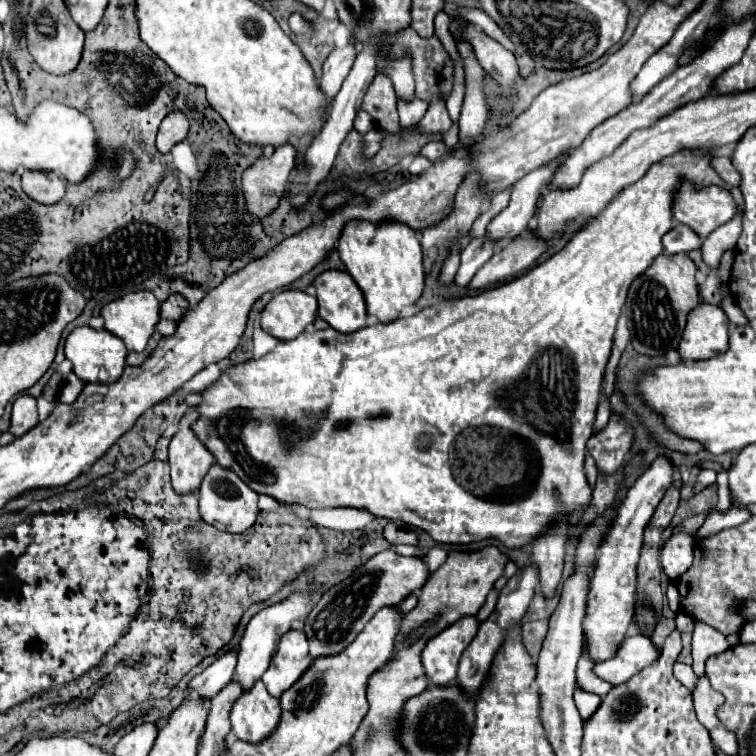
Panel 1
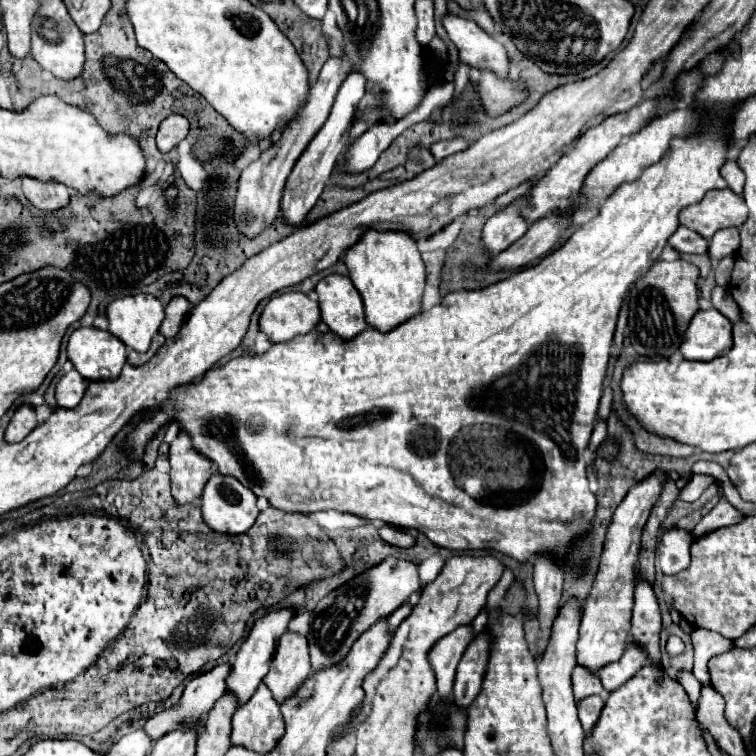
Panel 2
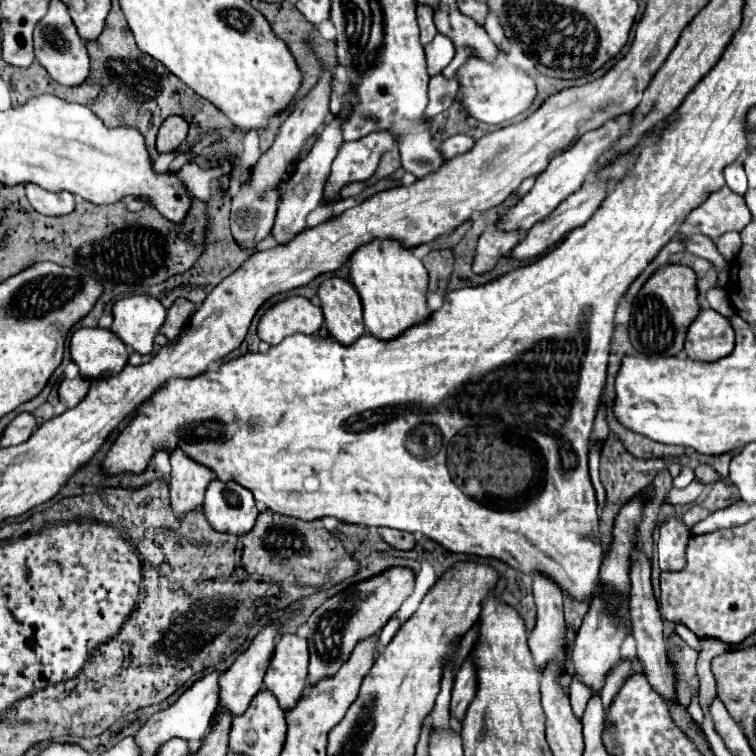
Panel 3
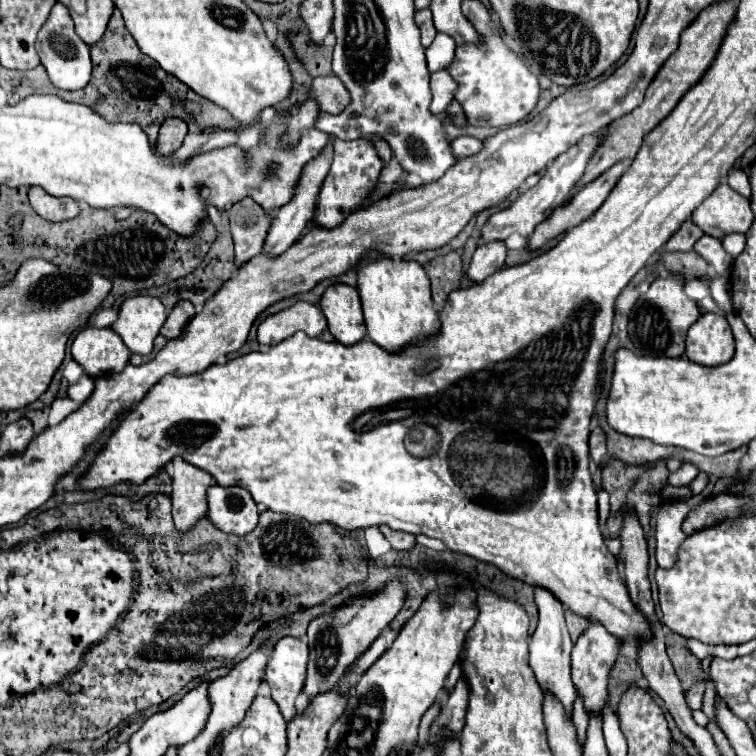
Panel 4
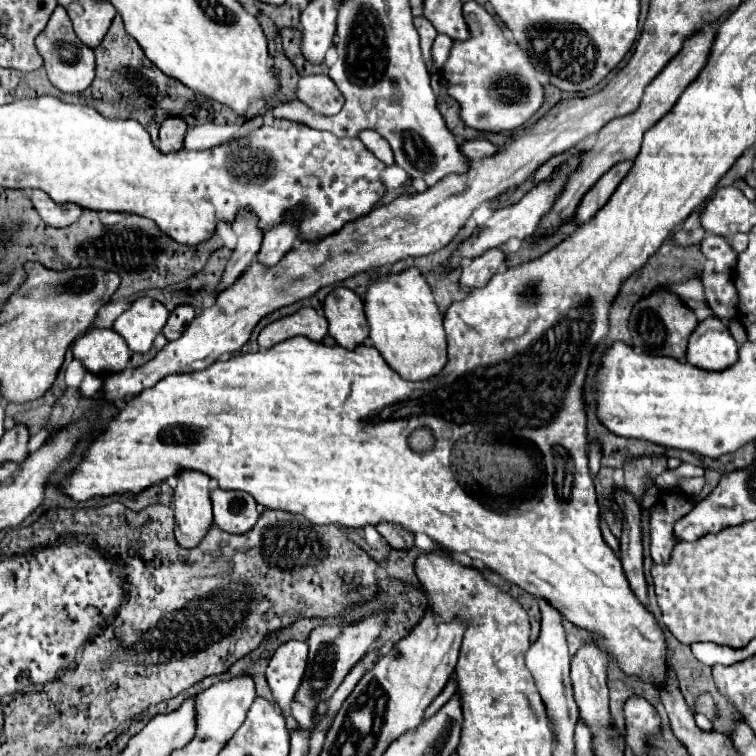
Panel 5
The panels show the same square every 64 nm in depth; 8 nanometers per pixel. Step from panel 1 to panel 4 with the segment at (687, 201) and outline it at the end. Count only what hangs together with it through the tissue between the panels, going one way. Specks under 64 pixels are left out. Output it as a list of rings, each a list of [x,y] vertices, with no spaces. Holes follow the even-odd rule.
[[[720,184],[692,214],[692,222],[712,238],[724,238],[732,232],[746,232],[754,220],[748,198]]]

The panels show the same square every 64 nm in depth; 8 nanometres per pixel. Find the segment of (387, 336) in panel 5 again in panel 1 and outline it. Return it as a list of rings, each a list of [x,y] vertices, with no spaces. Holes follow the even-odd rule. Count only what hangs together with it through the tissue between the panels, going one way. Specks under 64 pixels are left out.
[[[350,220],[342,228],[336,250],[348,274],[364,292],[368,314],[376,316],[380,322],[394,320],[404,306],[420,298],[424,288],[422,246],[416,232],[404,222],[380,220],[380,224],[372,224],[368,220]]]

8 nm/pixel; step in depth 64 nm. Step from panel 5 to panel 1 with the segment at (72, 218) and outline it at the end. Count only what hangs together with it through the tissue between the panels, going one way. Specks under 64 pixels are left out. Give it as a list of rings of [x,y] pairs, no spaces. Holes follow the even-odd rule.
[[[22,172],[22,190],[42,204],[58,202],[64,192],[64,180],[56,172]]]

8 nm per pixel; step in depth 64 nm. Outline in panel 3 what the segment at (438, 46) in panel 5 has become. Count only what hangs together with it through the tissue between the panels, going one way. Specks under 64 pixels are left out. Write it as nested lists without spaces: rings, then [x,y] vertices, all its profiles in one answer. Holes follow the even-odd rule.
[[[438,34],[430,44],[426,44],[424,50],[426,50],[426,58],[428,58],[428,74],[430,76],[440,74],[454,58],[452,42],[442,34]]]

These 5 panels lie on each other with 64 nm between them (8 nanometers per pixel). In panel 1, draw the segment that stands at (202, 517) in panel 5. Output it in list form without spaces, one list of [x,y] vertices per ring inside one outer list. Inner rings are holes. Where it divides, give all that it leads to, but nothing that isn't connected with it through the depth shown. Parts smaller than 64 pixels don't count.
[[[188,410],[178,426],[178,432],[170,440],[170,476],[178,494],[198,490],[208,468],[214,464],[212,452],[208,452],[202,440],[192,432],[192,424],[198,420],[198,412]]]

